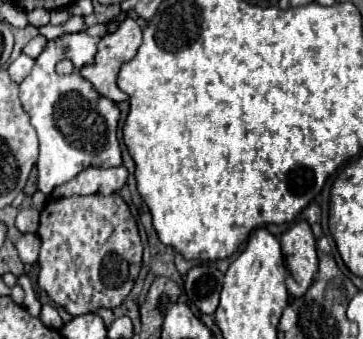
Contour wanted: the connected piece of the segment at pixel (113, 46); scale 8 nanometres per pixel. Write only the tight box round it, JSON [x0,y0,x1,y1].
[81,17,141,103]

